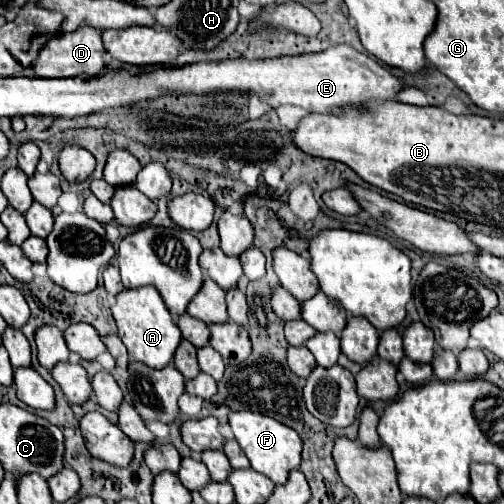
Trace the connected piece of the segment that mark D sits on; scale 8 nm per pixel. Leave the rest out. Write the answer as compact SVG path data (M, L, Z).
M84 26L78 28L76 32L70 34L60 34L56 36L38 56L36 64L34 64L34 72L40 78L66 78L66 76L78 76L78 74L100 74L100 70L104 70L108 64L102 58L106 48L102 42L102 32L100 28L92 28L92 26Z

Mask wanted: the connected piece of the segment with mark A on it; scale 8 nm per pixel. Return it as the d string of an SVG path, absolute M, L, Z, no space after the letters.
M146 286L122 290L116 294L116 302L112 304L110 310L118 326L118 336L134 360L146 364L148 368L164 368L166 364L170 364L174 350L182 340L182 334L176 322L172 320L166 304L162 304L162 298L158 296L156 288Z

